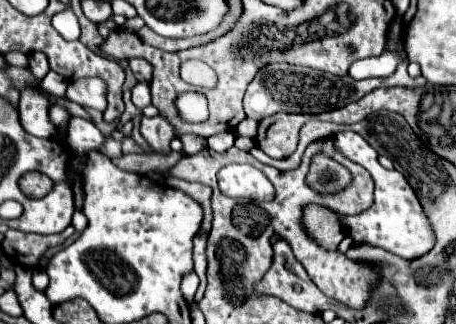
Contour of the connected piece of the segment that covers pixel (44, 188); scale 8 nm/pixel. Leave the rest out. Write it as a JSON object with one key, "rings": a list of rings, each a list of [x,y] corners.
{"rings":[[[27,173],[19,181],[25,195],[33,198],[41,198],[47,195],[51,189],[51,179],[41,173]]]}

